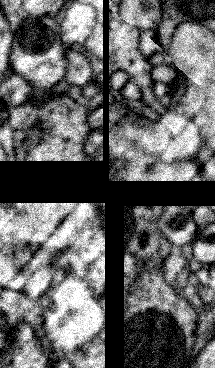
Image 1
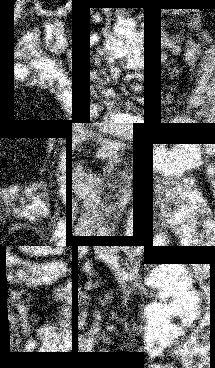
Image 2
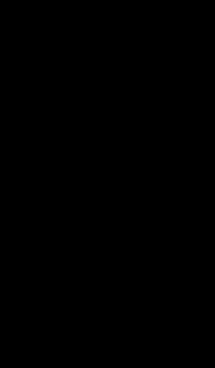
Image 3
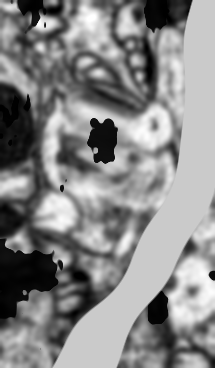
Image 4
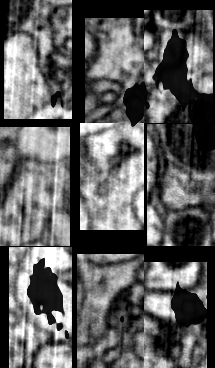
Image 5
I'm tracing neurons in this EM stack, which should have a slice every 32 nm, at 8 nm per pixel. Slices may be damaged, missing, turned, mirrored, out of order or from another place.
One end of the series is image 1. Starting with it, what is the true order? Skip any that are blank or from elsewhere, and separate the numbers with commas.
1, 4, 2, 5

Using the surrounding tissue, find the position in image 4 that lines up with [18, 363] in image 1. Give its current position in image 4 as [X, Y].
[134, 339]

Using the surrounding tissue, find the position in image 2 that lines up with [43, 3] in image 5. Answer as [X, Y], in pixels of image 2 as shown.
[191, 15]

